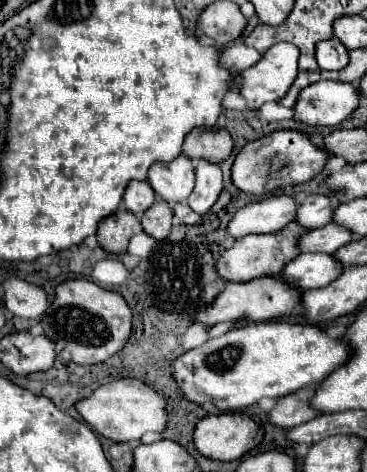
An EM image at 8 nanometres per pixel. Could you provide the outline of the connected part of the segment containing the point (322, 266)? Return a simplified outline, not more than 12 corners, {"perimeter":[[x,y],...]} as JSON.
{"perimeter":[[300,253],[278,273],[298,291],[332,283],[332,255]]}

